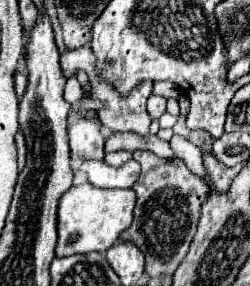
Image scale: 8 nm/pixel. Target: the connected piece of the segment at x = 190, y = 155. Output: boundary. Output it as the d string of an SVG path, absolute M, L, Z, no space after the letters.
M178 134L172 136L170 146L172 146L174 154L186 162L186 166L190 168L191 172L194 172L194 174L200 176L200 178L204 178L204 180L210 184L206 170L202 168L202 154L200 154L200 148L198 148L198 146L194 146L194 144L188 142L184 136L178 136Z

